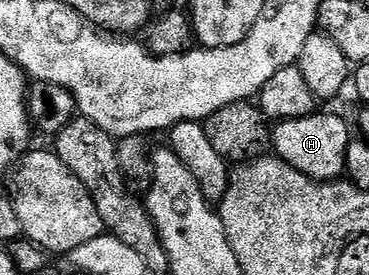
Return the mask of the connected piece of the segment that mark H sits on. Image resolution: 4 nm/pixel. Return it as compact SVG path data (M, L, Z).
M316 112L304 118L294 118L278 123L273 130L273 150L297 172L315 182L336 181L345 171L345 152L353 134L343 118L335 114Z

